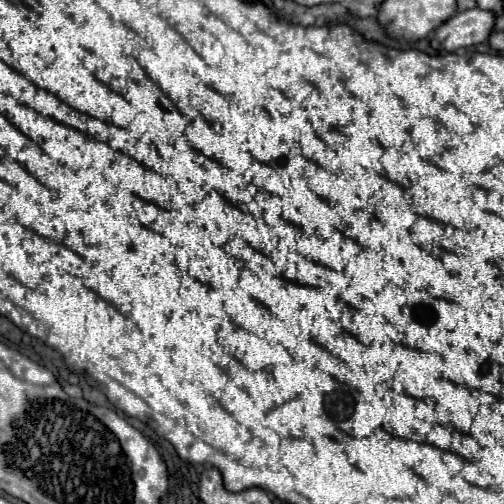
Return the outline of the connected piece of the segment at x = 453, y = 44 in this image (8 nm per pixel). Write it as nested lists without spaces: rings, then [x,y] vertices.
[[[470,8],[458,12],[448,22],[444,22],[432,36],[432,46],[436,50],[456,52],[458,48],[474,46],[490,38],[496,24],[496,14],[492,10]]]

